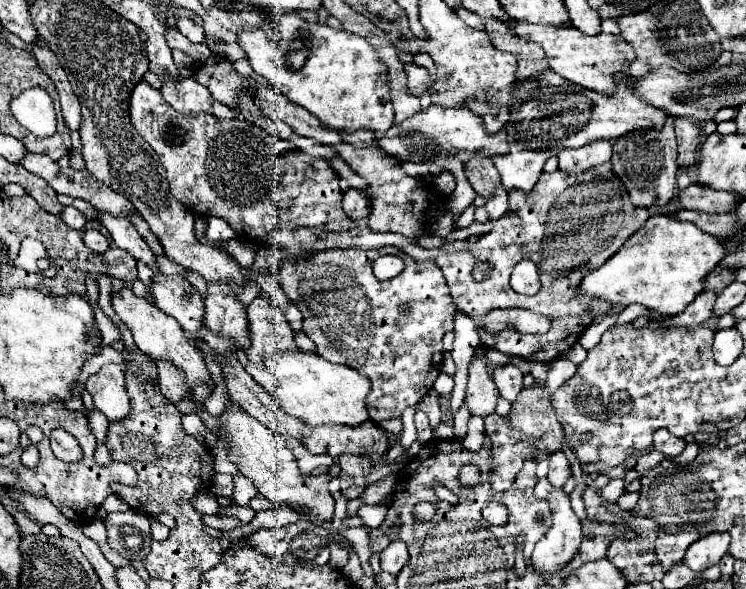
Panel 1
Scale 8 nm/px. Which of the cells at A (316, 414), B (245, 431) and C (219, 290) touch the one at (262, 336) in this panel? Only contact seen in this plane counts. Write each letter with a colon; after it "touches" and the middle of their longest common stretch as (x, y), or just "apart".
A: touches (269, 356)
B: apart
C: touches (248, 327)

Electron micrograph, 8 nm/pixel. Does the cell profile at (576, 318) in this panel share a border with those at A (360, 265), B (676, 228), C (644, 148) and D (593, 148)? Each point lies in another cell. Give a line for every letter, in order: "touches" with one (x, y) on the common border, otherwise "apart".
A: touches (405, 253)
B: touches (602, 263)
C: touches (625, 187)
D: touches (583, 170)

